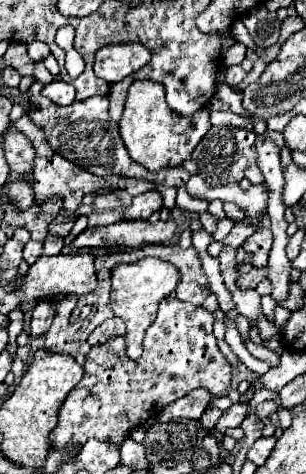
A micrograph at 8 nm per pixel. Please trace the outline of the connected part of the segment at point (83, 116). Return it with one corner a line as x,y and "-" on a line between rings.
32,95
28,115
32,117
34,123
38,123
44,129
44,135
54,151
58,151
62,157
70,159
78,167
90,171
92,175
98,175
98,177
126,175
126,177
136,177
136,179
148,179
150,175
152,179
154,175
152,171
146,171
144,167
140,167
138,163
130,159
124,147
124,141
120,137
118,123
112,121
108,115
108,107
110,107
110,101
106,95
96,95
86,101
74,101
68,107
54,105
44,95

